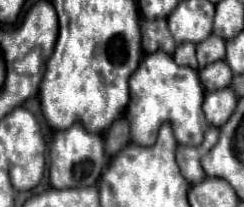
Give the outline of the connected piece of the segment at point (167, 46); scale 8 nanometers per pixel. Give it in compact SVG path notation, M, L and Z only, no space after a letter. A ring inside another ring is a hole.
M154 19L154 21L144 21L142 23L142 31L148 39L148 45L158 49L158 51L164 51L168 55L174 53L176 49L176 43L174 39L170 37L170 29L166 25L166 19Z

